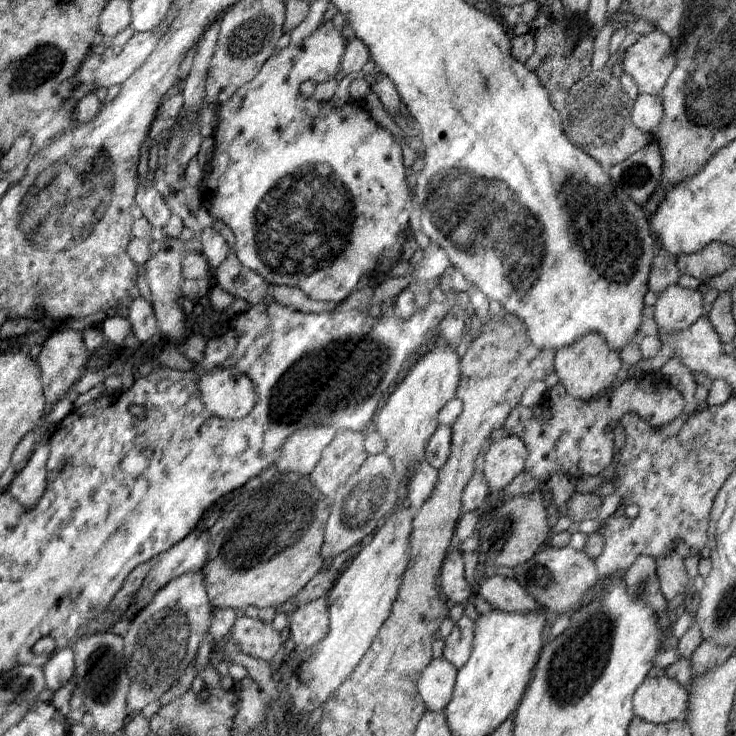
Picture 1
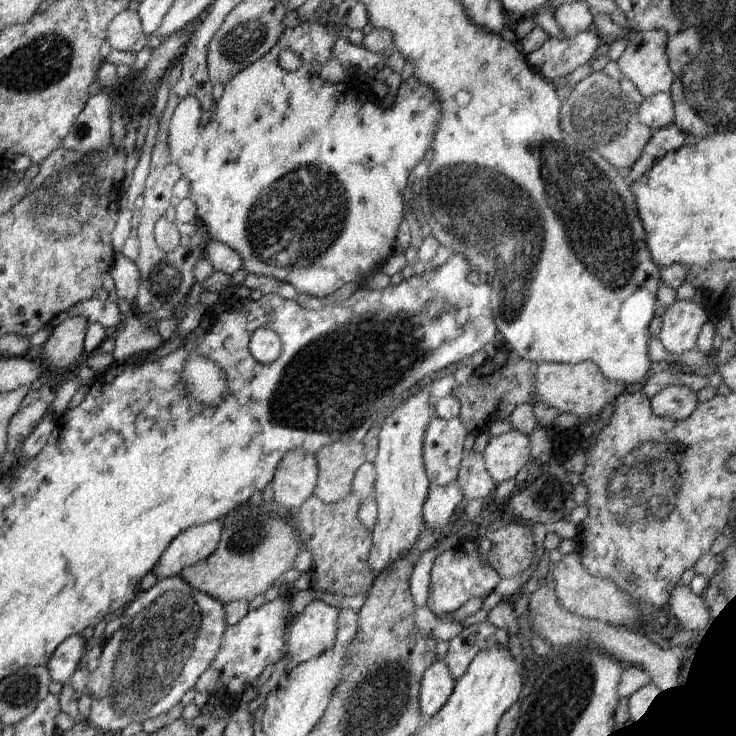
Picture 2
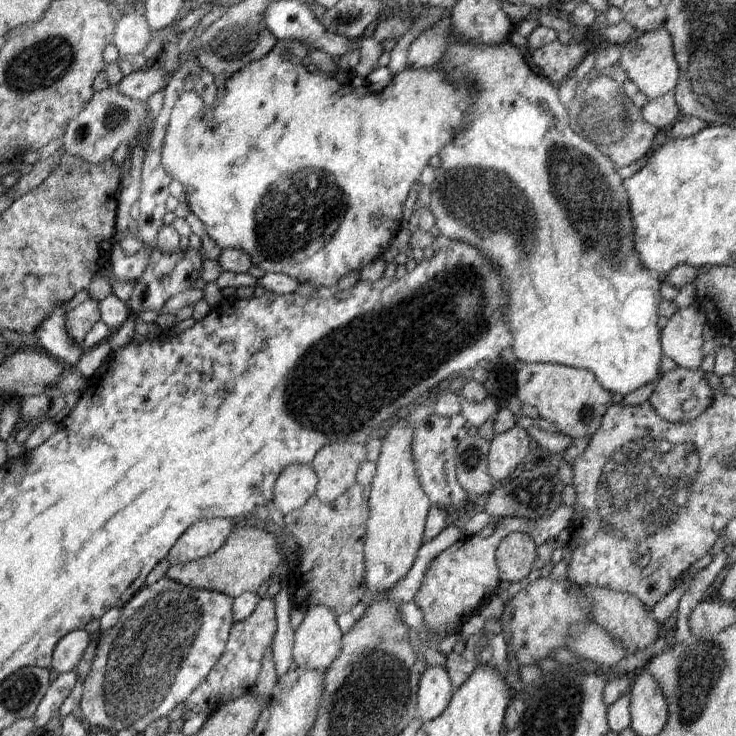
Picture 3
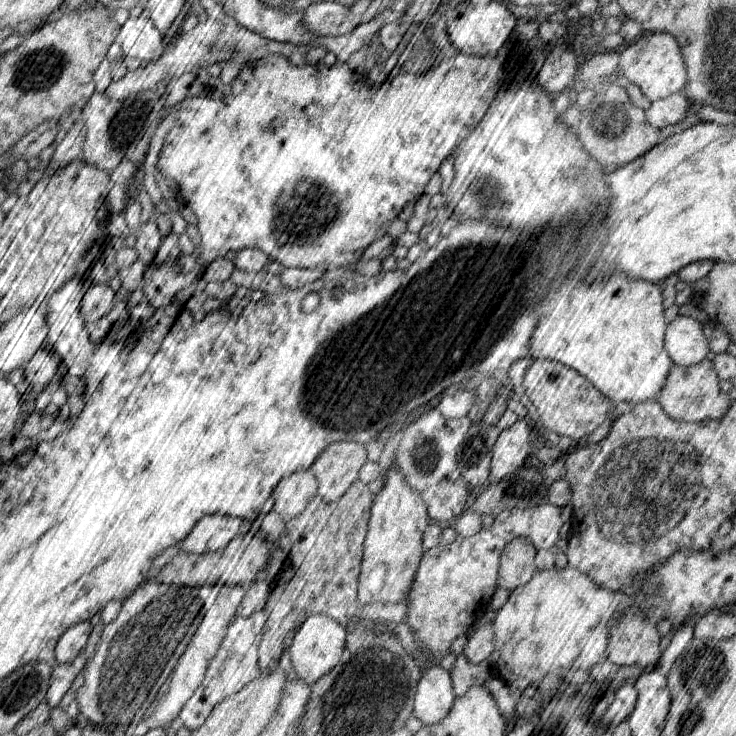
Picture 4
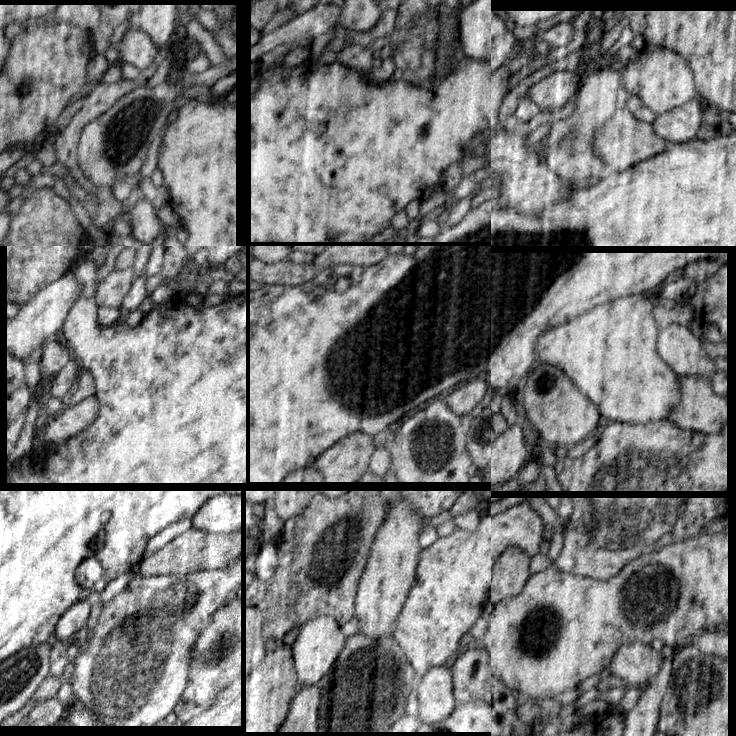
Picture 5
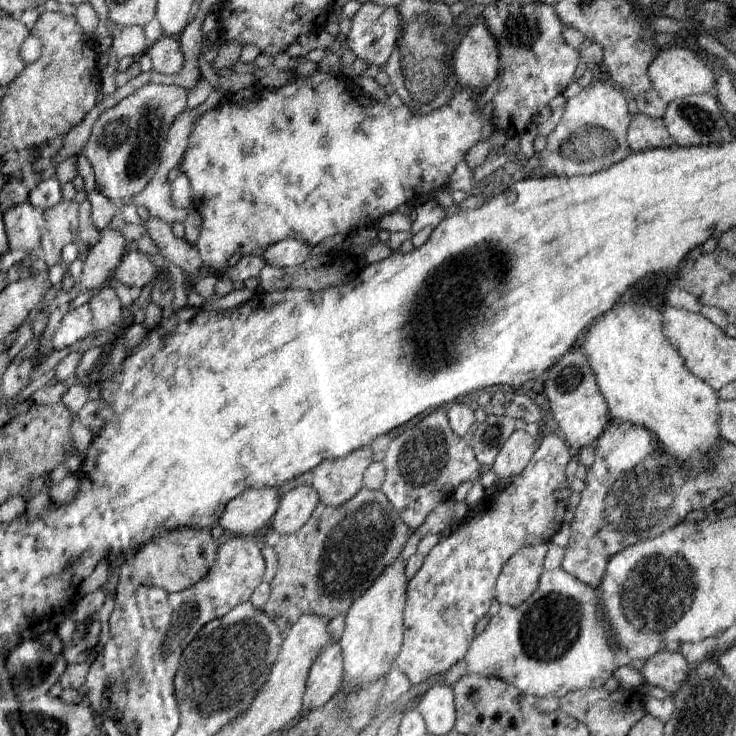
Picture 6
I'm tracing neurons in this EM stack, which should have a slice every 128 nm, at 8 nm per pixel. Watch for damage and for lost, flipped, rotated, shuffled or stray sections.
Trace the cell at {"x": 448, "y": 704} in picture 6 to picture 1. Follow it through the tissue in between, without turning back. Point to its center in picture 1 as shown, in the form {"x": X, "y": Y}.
{"x": 436, "y": 686}

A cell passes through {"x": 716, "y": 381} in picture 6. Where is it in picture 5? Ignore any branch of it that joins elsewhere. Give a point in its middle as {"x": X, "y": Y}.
{"x": 679, "y": 349}

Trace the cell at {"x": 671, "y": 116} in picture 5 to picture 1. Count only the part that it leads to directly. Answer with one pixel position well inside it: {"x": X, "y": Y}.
{"x": 648, "y": 112}

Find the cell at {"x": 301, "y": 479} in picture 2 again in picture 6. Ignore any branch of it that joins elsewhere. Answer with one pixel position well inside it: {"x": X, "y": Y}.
{"x": 296, "y": 508}

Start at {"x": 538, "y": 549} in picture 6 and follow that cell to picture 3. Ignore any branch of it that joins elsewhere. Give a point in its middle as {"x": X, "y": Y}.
{"x": 516, "y": 557}

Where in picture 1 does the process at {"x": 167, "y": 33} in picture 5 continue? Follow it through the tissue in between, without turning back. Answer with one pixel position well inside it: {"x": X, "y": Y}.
{"x": 151, "y": 6}

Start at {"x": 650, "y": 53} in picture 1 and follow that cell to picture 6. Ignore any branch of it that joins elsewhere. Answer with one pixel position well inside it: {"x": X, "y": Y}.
{"x": 674, "y": 73}

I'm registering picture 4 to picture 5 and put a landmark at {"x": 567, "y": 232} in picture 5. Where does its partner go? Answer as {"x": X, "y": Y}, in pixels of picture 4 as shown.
{"x": 567, "y": 222}

